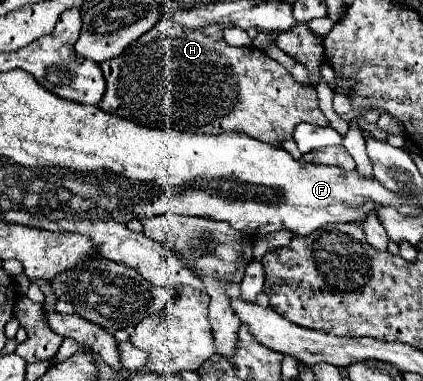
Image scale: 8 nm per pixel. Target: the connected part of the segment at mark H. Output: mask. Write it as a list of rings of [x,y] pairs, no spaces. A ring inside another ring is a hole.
[[[159,18],[159,22],[137,38],[123,54],[105,60],[101,64],[103,76],[107,80],[107,90],[99,108],[127,118],[131,122],[149,128],[175,128],[179,132],[197,134],[221,134],[221,132],[241,132],[255,140],[277,144],[279,140],[293,138],[293,130],[301,122],[315,126],[327,126],[327,118],[319,110],[317,92],[299,84],[277,60],[265,56],[257,48],[235,48],[223,40],[221,26],[205,26],[203,30],[187,30],[171,18]]]

